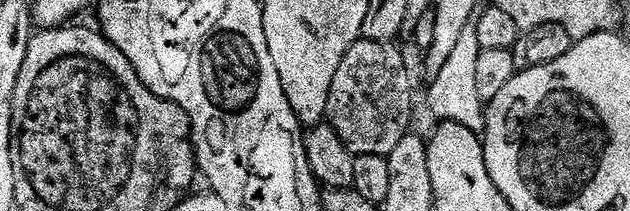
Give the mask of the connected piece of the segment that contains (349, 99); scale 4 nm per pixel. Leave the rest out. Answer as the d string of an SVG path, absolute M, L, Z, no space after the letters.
M354 42L345 52L337 76L333 76L333 88L329 88L329 104L327 105L326 125L337 132L341 144L349 148L353 155L368 154L369 156L386 156L401 144L401 140L412 129L411 126L411 95L413 89L409 84L402 49L389 42Z

